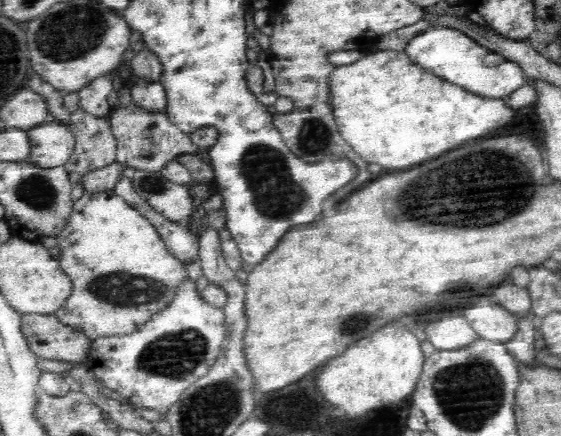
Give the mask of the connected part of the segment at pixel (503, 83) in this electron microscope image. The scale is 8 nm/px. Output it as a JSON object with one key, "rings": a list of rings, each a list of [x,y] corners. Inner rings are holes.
{"rings":[[[437,25],[417,33],[407,41],[403,51],[410,62],[421,70],[486,98],[505,99],[527,79],[519,63],[511,62],[511,59],[488,49],[467,33],[449,25]]]}

